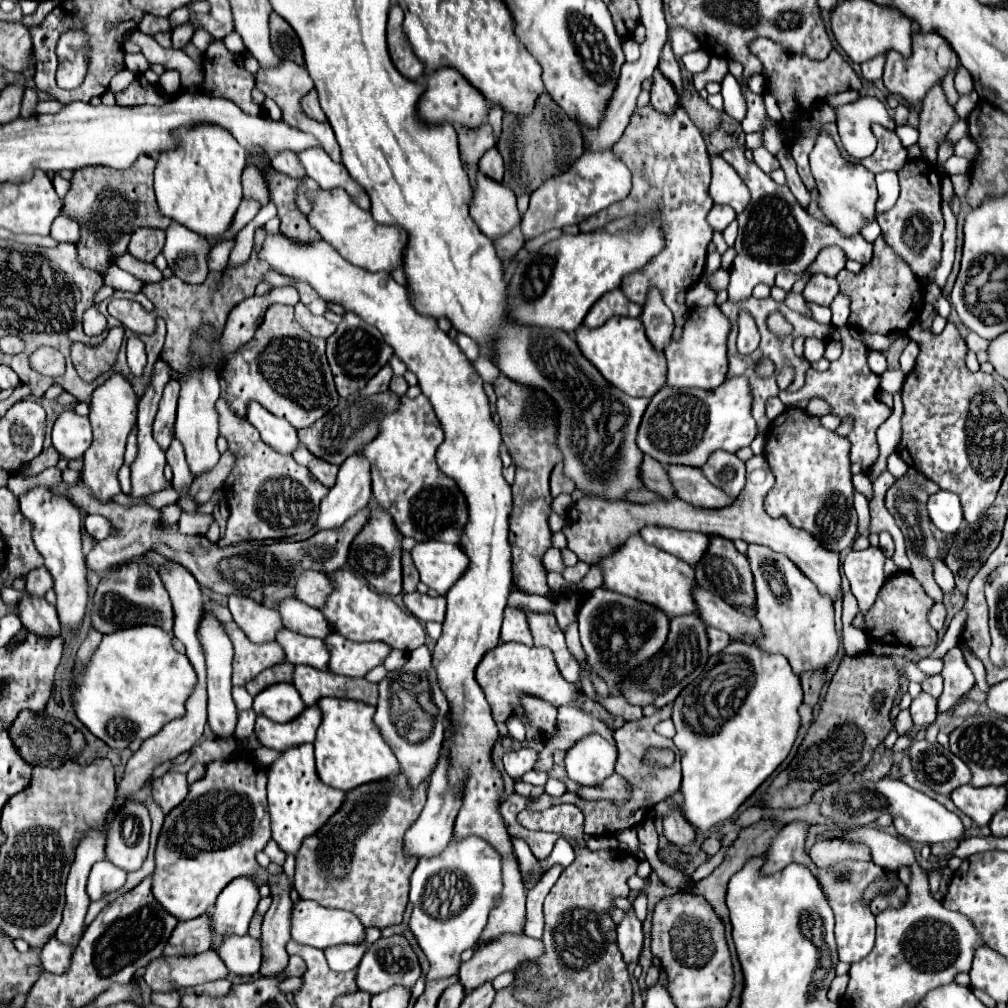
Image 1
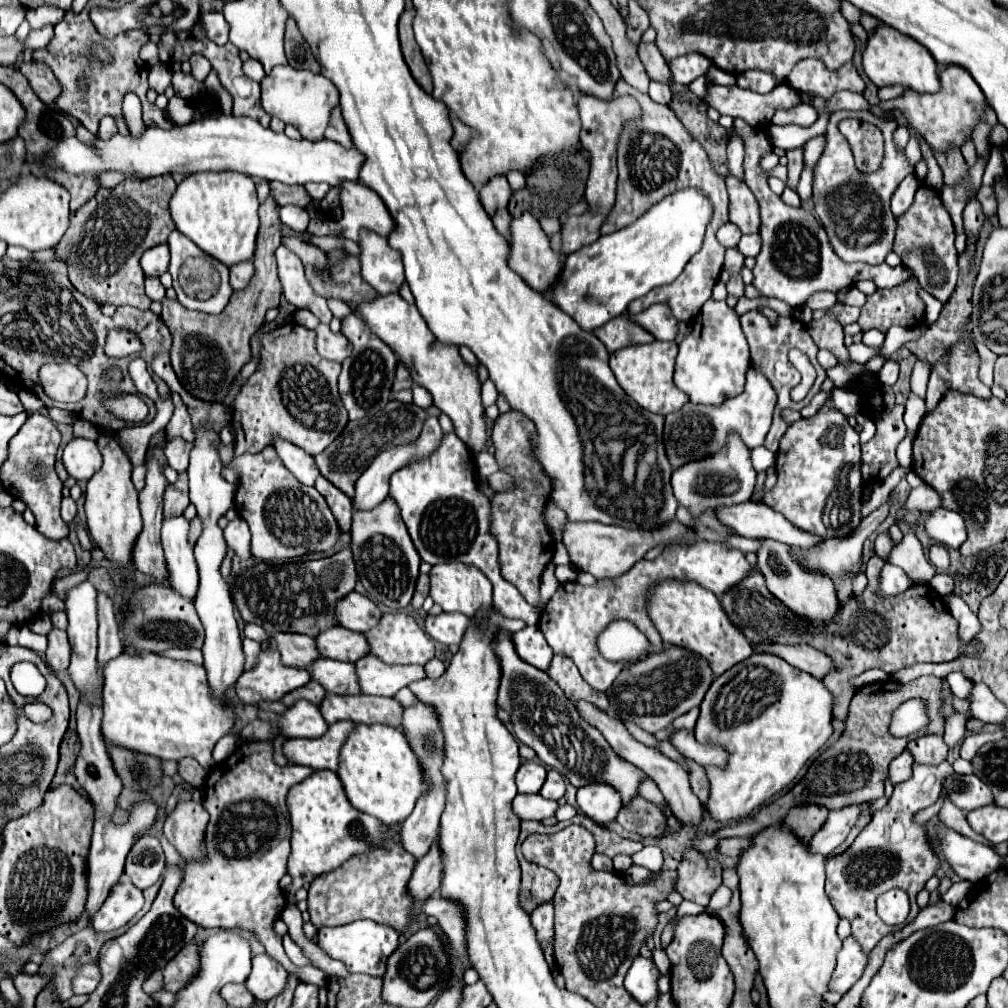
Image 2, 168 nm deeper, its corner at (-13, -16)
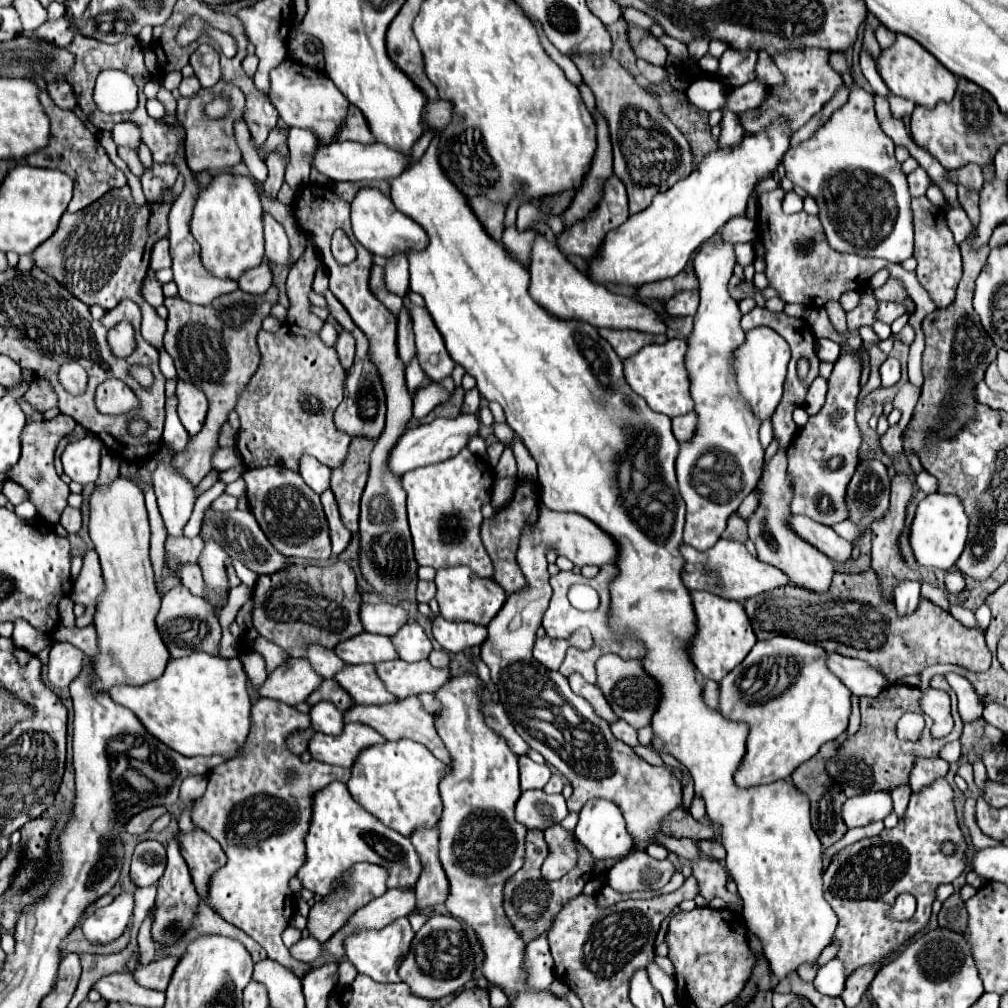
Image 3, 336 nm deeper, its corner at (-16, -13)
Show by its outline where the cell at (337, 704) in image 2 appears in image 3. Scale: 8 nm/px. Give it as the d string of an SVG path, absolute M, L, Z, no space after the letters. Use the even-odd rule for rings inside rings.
M408 697L408 699L402 699L402 701L396 701L396 703L386 703L386 705L354 705L352 709L348 709L344 713L344 721L346 723L352 723L352 721L358 721L358 723L364 723L364 725L370 725L372 729L376 729L382 737L386 737L388 741L400 741L400 739L412 739L412 741L418 741L422 745L426 745L440 761L444 763L450 763L450 753L448 749L444 747L442 739L438 737L436 733L436 715L428 713L422 705L420 705L420 699L418 697Z

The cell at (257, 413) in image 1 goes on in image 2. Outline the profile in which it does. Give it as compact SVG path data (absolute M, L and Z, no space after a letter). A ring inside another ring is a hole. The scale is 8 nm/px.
M273 436L273 448L277 450L281 462L285 468L305 486L313 486L315 478L319 476L319 468L315 460L295 444L289 444L287 440L281 440L281 436Z

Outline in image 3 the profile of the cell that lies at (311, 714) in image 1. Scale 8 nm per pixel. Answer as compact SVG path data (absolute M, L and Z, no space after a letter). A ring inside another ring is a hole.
M348 723L340 735L316 733L308 751L316 761L350 769L360 751L380 743L386 743L386 739L380 737L380 733L376 733L372 727L362 723Z

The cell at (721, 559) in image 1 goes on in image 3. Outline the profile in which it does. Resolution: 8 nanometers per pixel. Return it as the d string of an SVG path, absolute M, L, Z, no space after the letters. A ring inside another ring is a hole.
M866 571L862 575L836 573L830 589L824 593L812 593L808 589L800 589L798 585L786 585L748 599L744 609L748 611L758 639L788 635L802 641L824 641L826 651L866 659L892 683L906 675L922 673L926 667L936 663L952 663L972 673L982 673L988 669L992 659L982 631L966 629L950 613L926 599L920 601L916 613L900 617L894 603L880 597L880 585L874 571ZM838 641L870 641L870 651Z

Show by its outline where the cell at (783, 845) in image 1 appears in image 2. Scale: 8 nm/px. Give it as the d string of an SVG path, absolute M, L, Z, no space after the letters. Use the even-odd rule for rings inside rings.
M857 804L829 812L827 822L821 826L821 830L817 834L813 834L811 842L807 844L809 852L829 856L847 838L849 830L857 822L859 812L861 812L861 806L857 806Z

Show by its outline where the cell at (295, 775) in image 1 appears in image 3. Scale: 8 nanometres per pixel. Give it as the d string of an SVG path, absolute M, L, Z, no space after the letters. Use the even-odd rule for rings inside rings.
M340 781L330 783L326 789L318 791L312 805L312 823L310 831L306 835L306 863L298 871L298 877L302 879L304 887L312 893L326 897L330 895L338 883L342 881L344 873L358 861L376 863L390 873L386 887L388 889L410 889L416 885L422 865L420 857L404 835L396 833L394 829L380 823L374 815L370 815L366 809L362 809L352 795L348 793L348 787Z

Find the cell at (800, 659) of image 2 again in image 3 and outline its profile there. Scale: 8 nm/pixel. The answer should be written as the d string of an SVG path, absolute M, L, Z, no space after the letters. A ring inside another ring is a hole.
M828 653L828 669L856 697L876 697L890 685L890 681L878 669L872 669L872 665L868 665L866 661L842 657L838 653Z

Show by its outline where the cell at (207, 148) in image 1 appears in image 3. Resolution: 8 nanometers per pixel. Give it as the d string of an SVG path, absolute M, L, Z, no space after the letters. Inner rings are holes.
M220 173L214 181L200 191L190 231L200 245L200 257L204 267L216 277L238 281L240 275L264 261L264 237L262 237L262 203L254 187L254 179L234 173Z

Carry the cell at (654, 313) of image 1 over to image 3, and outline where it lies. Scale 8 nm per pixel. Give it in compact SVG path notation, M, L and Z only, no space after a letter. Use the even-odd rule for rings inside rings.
M542 235L536 237L536 243L532 247L532 263L530 263L530 297L550 311L554 317L560 317L562 321L588 321L596 329L600 327L612 327L612 329L636 329L636 331L648 331L648 333L666 333L666 325L658 319L658 315L624 295L614 295L606 287L592 283L586 275L582 275L562 253L556 245L548 243Z

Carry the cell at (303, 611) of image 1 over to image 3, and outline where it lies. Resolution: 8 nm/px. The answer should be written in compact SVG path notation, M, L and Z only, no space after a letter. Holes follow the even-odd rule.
M360 633L352 639L342 641L336 649L336 655L340 655L346 663L358 665L358 663L380 663L380 661L392 661L398 659L396 647L392 645L390 637L374 635L374 633Z

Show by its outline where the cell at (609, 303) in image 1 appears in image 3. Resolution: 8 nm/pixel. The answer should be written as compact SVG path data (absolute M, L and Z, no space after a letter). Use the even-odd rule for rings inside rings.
M598 329L600 335L612 345L620 359L636 355L648 343L664 343L666 335L652 335L642 331L618 331L618 329Z

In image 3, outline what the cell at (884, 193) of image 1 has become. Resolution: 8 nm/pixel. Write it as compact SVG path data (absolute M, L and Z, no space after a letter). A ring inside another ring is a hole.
M916 167L908 175L908 185L910 185L910 195L912 197L922 197L922 195L926 195L928 187L932 185L932 179L928 177L928 173L922 167Z

